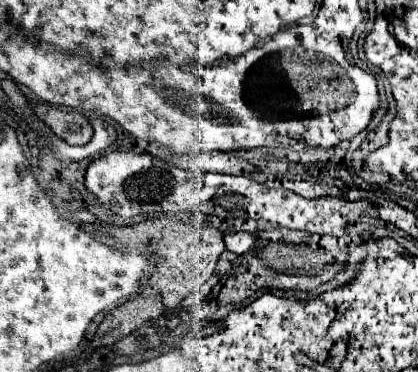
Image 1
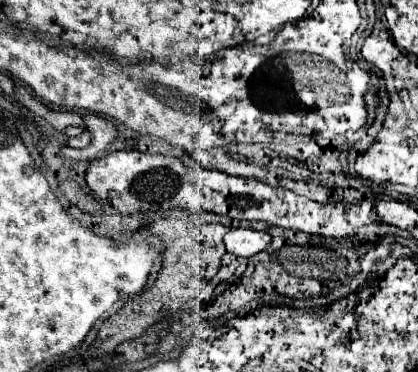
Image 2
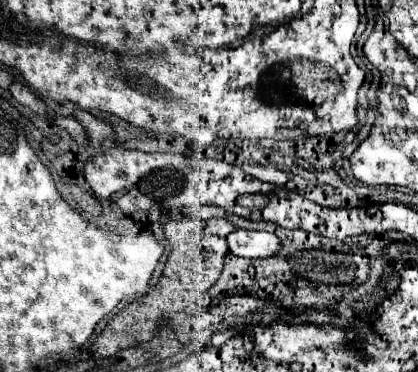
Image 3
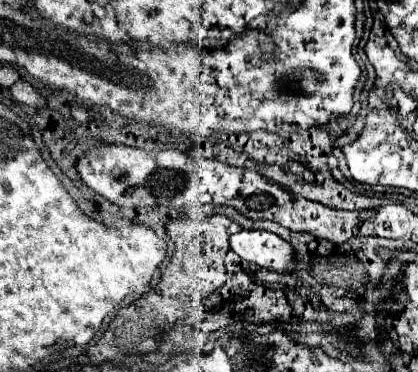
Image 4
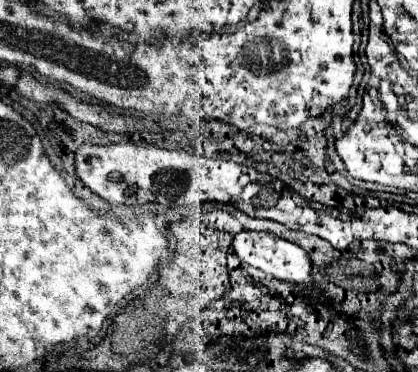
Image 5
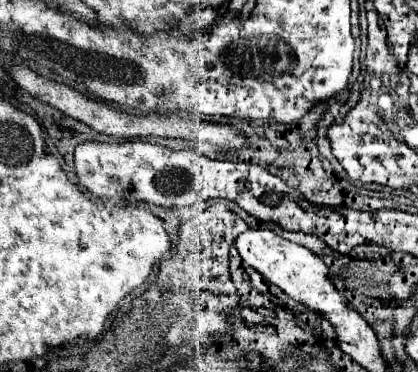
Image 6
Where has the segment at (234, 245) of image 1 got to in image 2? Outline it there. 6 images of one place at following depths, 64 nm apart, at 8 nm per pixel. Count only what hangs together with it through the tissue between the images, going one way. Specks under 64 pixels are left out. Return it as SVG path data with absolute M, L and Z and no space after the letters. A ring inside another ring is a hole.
M236 228L224 236L224 244L230 254L250 258L250 256L266 250L272 244L272 236L268 232Z

